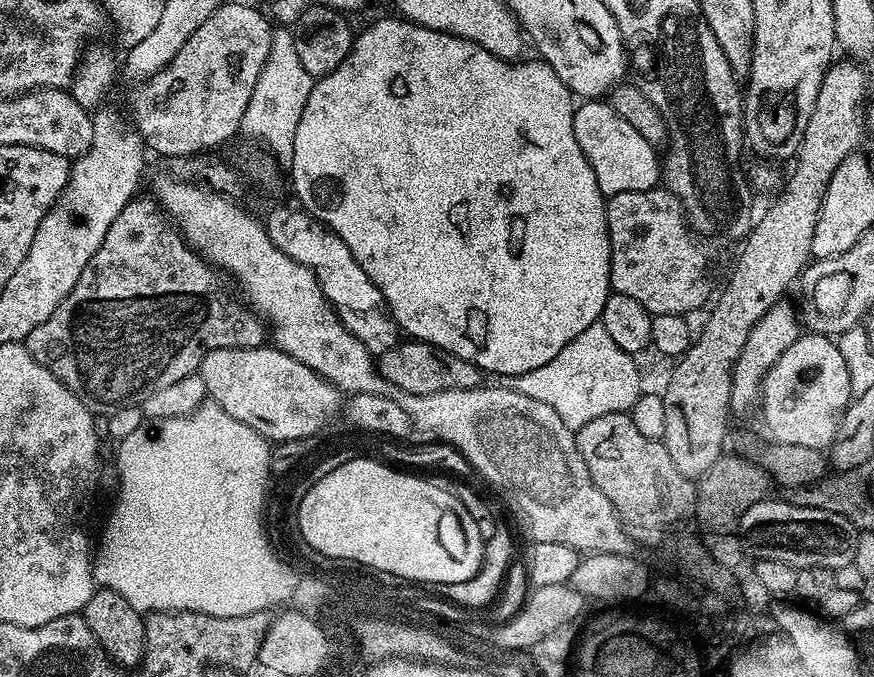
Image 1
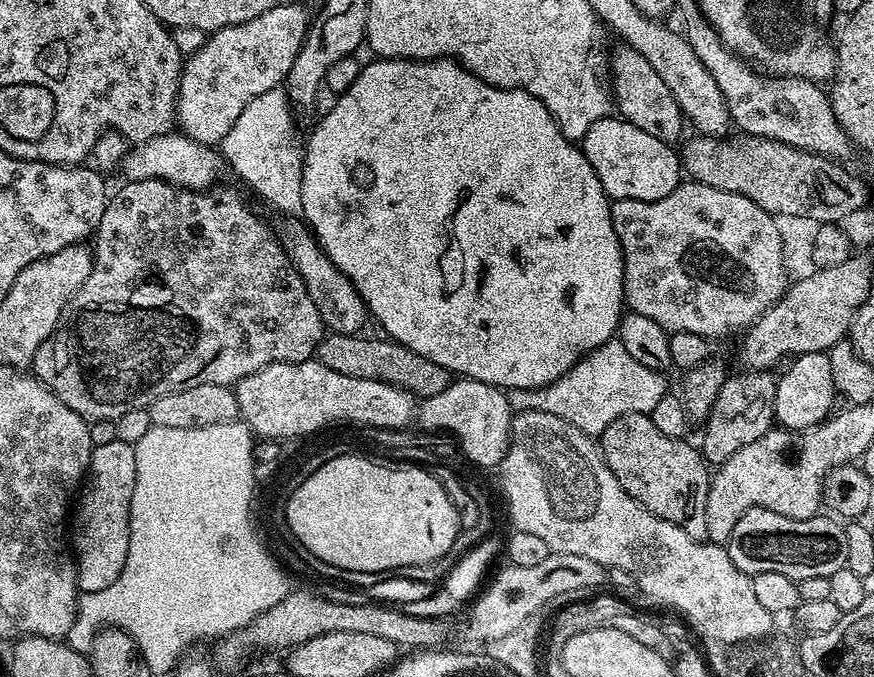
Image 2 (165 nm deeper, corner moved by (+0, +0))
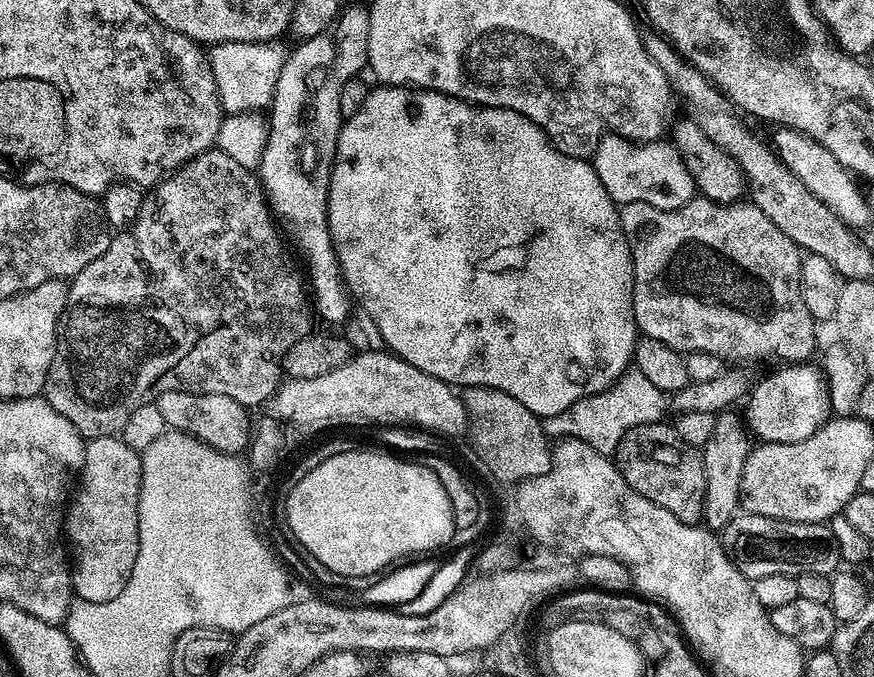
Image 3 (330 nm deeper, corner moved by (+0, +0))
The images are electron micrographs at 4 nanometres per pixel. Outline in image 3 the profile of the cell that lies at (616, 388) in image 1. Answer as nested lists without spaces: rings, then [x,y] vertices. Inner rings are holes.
[[[629,367],[608,388],[584,396],[574,402],[562,414],[549,416],[543,421],[544,434],[549,438],[567,438],[581,440],[602,455],[611,457],[615,453],[618,442],[634,426],[643,424],[659,424],[670,412],[669,393],[658,390],[636,367]]]

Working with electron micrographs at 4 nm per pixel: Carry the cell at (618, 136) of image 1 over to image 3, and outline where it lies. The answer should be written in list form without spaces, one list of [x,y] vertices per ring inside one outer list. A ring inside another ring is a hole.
[[[615,134],[601,135],[590,163],[602,186],[606,186],[606,194],[610,194],[618,206],[646,202],[658,206],[658,210],[674,210],[697,195],[694,178],[690,170],[686,170],[680,151],[664,138],[637,142]]]

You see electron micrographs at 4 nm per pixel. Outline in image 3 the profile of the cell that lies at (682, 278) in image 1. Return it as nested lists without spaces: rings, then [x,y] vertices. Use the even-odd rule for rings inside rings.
[[[702,195],[693,196],[690,202],[686,202],[681,208],[674,210],[658,210],[658,206],[650,206],[646,202],[630,202],[620,208],[620,225],[626,234],[626,242],[630,246],[632,255],[632,301],[634,302],[634,318],[637,329],[643,335],[650,338],[658,338],[658,342],[666,342],[674,350],[682,353],[705,352],[706,354],[718,354],[725,362],[748,362],[744,360],[758,360],[762,356],[776,356],[780,362],[808,362],[813,359],[812,351],[816,348],[817,321],[812,319],[810,310],[806,310],[806,302],[802,298],[800,289],[800,262],[802,259],[801,249],[796,243],[758,206],[751,202],[731,202],[720,204],[717,200],[707,200]]]

